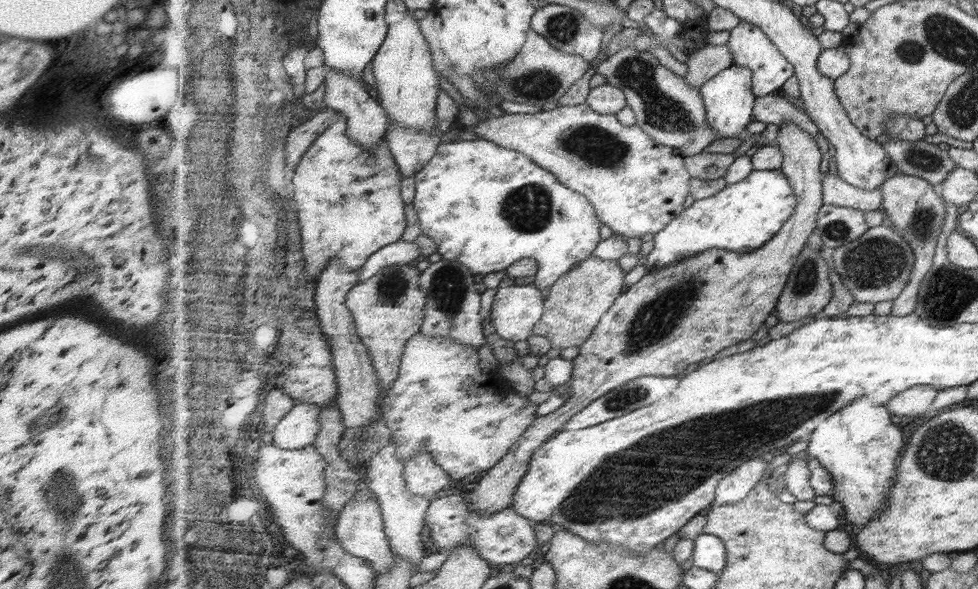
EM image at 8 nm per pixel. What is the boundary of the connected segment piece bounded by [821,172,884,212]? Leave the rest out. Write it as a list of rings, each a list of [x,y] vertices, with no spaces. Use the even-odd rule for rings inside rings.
[[[823,173],[823,205],[843,206],[855,210],[872,211],[882,206],[883,191],[865,190],[845,182],[838,173]]]

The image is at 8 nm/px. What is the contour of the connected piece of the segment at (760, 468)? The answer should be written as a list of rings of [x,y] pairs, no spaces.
[[[763,458],[743,464],[737,472],[732,472],[731,476],[725,477],[725,480],[719,483],[713,507],[737,504],[747,499],[747,496],[750,496],[753,489],[765,478],[770,468],[771,464],[765,462]]]

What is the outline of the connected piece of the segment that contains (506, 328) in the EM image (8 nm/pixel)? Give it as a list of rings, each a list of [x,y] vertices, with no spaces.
[[[532,284],[497,289],[490,314],[497,332],[513,343],[529,340],[532,329],[542,322],[543,315],[546,314],[546,297],[547,293],[545,291],[535,288]]]

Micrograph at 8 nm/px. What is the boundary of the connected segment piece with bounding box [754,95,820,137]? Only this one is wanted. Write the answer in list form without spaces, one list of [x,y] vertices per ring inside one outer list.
[[[760,96],[754,106],[754,120],[767,124],[780,125],[793,121],[803,127],[811,136],[819,134],[819,127],[812,121],[807,111],[802,111],[795,104],[791,104],[785,96]]]

